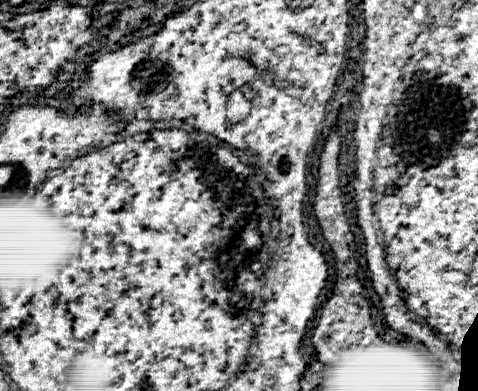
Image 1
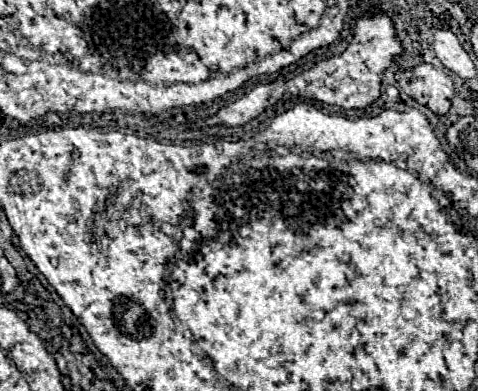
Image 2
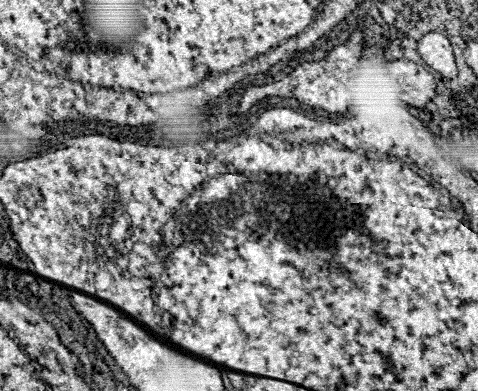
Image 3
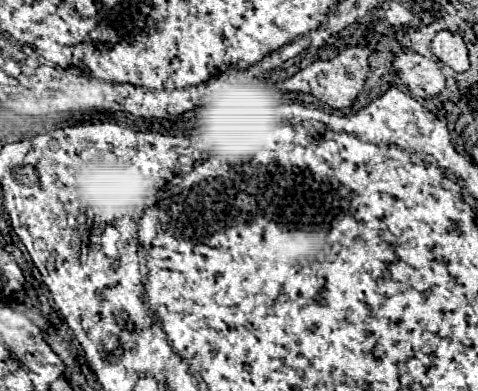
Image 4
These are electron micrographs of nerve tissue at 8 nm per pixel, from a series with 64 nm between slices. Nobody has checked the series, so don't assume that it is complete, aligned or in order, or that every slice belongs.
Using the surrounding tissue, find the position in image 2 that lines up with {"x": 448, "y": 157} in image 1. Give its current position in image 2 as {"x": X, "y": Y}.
{"x": 160, "y": 9}

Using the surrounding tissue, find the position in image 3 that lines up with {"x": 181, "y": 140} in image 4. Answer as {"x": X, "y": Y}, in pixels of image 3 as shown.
{"x": 166, "y": 147}

